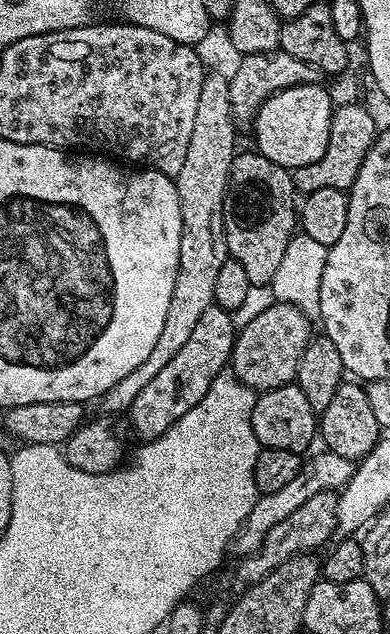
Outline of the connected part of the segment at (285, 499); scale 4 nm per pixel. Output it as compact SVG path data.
M320 449L320 452L313 459L305 458L300 464L297 475L283 489L260 495L257 498L254 509L250 509L246 521L240 526L240 532L233 539L231 550L237 551L237 556L240 557L252 554L262 545L266 533L270 533L270 529L274 529L274 525L278 525L278 521L290 517L290 513L294 513L294 509L300 508L305 501L310 501L310 497L314 497L317 493L323 491L339 492L340 488L346 486L350 481L353 470L353 460L338 457L338 453L327 449Z

